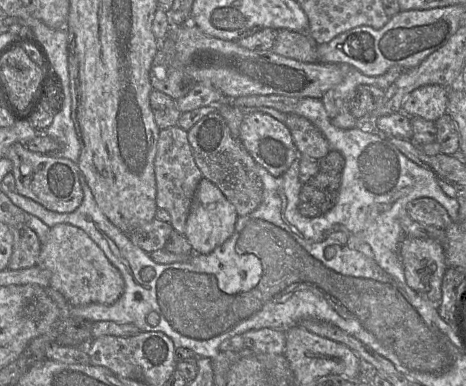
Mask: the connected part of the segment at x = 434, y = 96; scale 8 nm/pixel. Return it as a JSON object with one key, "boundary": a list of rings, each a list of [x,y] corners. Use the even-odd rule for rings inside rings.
{"boundary":[[[440,85],[421,86],[404,99],[402,112],[435,122],[447,112],[448,92],[448,88]]]}

